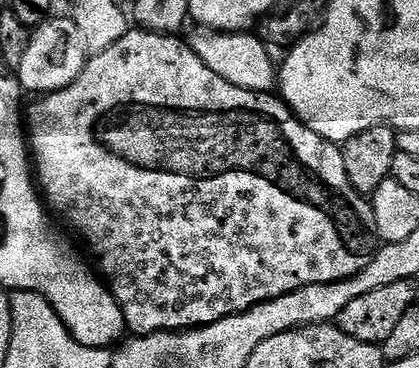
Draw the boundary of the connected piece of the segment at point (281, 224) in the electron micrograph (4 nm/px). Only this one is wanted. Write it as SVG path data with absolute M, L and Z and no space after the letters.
M129 28L122 36L122 40L118 40L110 48L93 53L89 57L88 63L84 66L84 71L81 72L78 80L74 80L74 84L56 90L53 94L45 94L37 102L40 103L33 108L32 115L30 113L27 115L26 126L30 131L30 150L34 155L34 174L38 179L39 189L42 191L47 205L53 211L56 209L84 237L85 244L92 249L92 254L96 257L97 262L95 262L95 265L98 267L108 291L116 297L122 308L124 324L129 335L157 334L163 330L173 332L194 330L197 326L209 326L223 318L246 312L263 302L273 302L278 296L282 296L286 292L294 292L298 288L306 288L314 284L330 284L331 282L341 282L347 278L353 278L354 275L362 273L370 264L370 260L374 260L374 256L380 251L382 243L378 236L378 224L374 224L371 201L365 195L358 193L354 188L354 184L350 184L350 176L346 176L346 165L341 147L337 143L318 136L318 132L311 130L304 121L296 117L290 107L275 93L259 94L258 92L250 92L246 88L238 88L234 84L230 84L230 80L222 80L222 76L218 76L218 72L214 72L214 68L207 66L183 37L155 34L152 30L143 28Z

